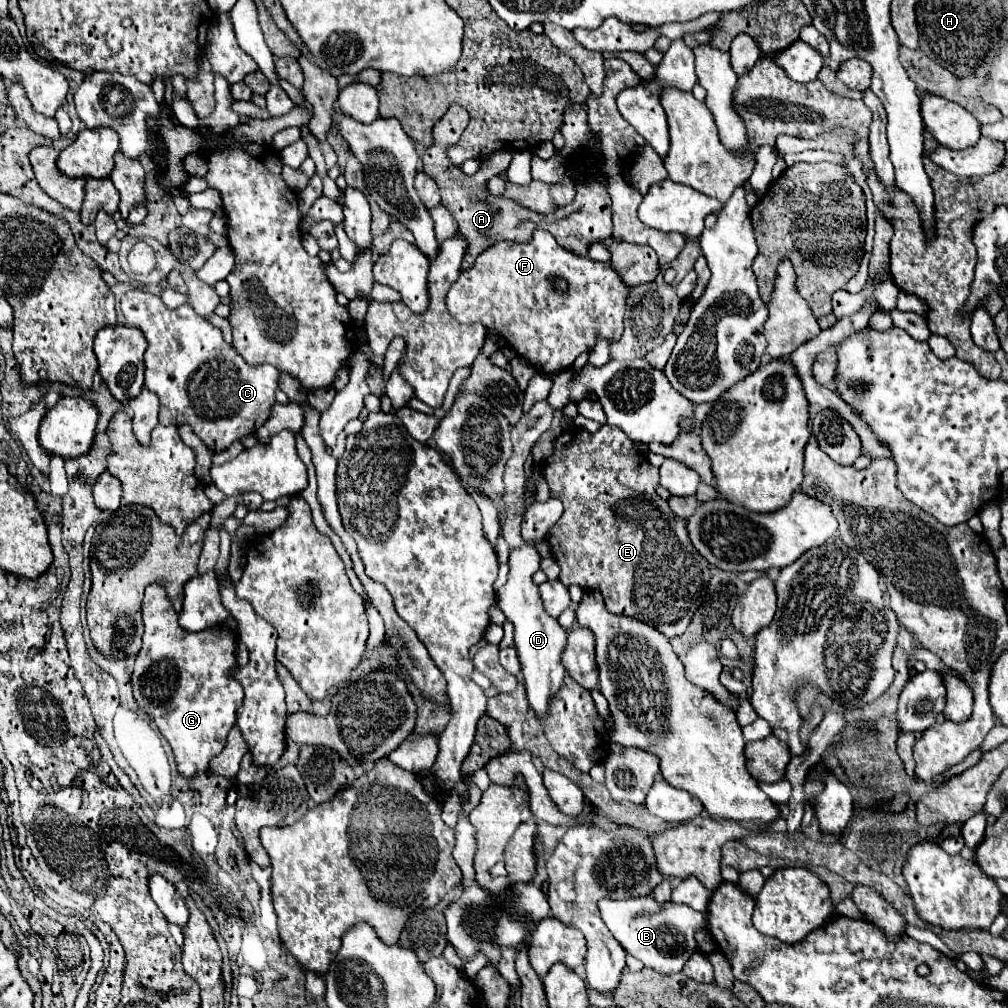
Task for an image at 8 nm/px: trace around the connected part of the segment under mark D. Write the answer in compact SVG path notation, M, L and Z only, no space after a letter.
M523 544L519 548L511 548L507 584L503 584L497 590L497 606L503 610L505 618L515 626L515 646L521 660L521 672L525 678L527 700L529 700L529 706L535 710L537 718L543 720L543 714L547 714L547 704L551 702L551 696L563 684L565 668L561 664L561 652L563 652L567 634L561 628L559 620L545 612L541 604L539 588L531 580L531 576L541 568L539 562L541 562L541 556L537 554L535 546Z

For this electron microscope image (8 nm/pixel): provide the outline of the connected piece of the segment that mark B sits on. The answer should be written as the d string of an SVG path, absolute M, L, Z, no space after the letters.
M653 896L645 898L627 898L627 900L599 900L601 918L611 930L611 934L621 942L627 954L641 960L647 968L659 970L663 974L681 972L683 964L691 958L695 948L693 932L695 928L705 928L707 918L701 912L691 912L683 904L663 904L659 906Z

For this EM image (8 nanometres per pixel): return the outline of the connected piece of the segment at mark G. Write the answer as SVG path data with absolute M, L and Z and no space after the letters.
M151 584L145 590L143 622L145 622L143 646L139 650L139 656L135 658L135 672L131 678L133 696L137 704L153 716L157 728L171 744L179 774L191 778L197 772L205 772L209 766L209 760L225 748L227 734L235 724L235 712L239 704L243 702L241 684L233 676L229 676L231 670L237 668L237 660L235 660L237 632L229 630L227 626L213 626L201 632L183 630L179 626L179 616L171 606L171 600L165 588L159 584Z

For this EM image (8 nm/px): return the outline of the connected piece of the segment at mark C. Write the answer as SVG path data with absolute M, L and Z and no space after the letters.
M129 290L121 298L127 324L143 328L147 336L145 386L159 396L159 424L189 424L193 432L215 452L225 450L243 436L253 434L271 412L279 370L271 364L247 364L209 320L201 318L191 304L169 310L159 296Z

